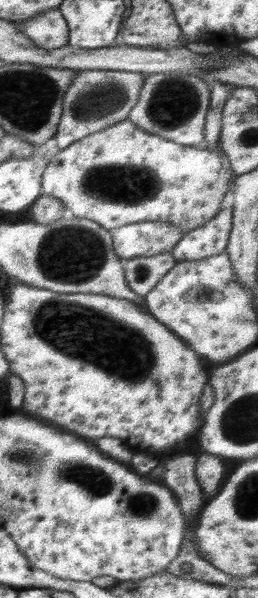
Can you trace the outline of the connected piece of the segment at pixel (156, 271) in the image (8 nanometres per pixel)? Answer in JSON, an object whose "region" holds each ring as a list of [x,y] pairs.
{"region":[[[170,252],[151,256],[131,257],[123,260],[124,276],[128,287],[136,294],[145,296],[160,279],[177,263]]]}

